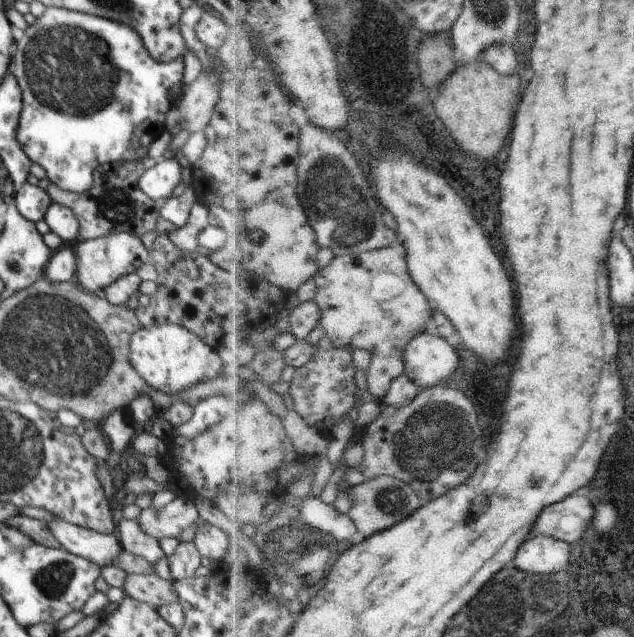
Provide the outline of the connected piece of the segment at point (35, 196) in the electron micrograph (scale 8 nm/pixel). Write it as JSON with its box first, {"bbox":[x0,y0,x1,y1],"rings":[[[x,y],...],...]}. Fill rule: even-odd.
{"bbox":[16,182,52,223],"rings":[[[28,182],[16,191],[16,208],[23,218],[29,219],[31,222],[37,223],[44,219],[46,211],[52,201],[46,191],[39,186],[34,186]]]}

